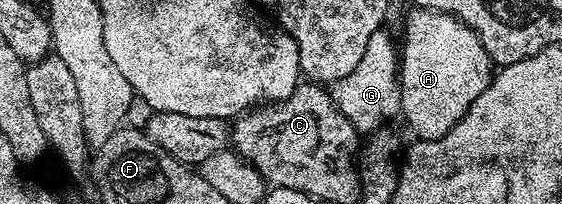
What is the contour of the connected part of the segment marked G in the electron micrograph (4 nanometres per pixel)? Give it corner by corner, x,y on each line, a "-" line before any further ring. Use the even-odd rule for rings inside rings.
381,27
370,35
366,43
366,52
362,55
358,67
346,75
346,79
333,81
330,86
332,101
350,119
357,134
367,135
376,132
392,116
401,112
400,107
400,70
398,68
398,45
392,42
387,28

